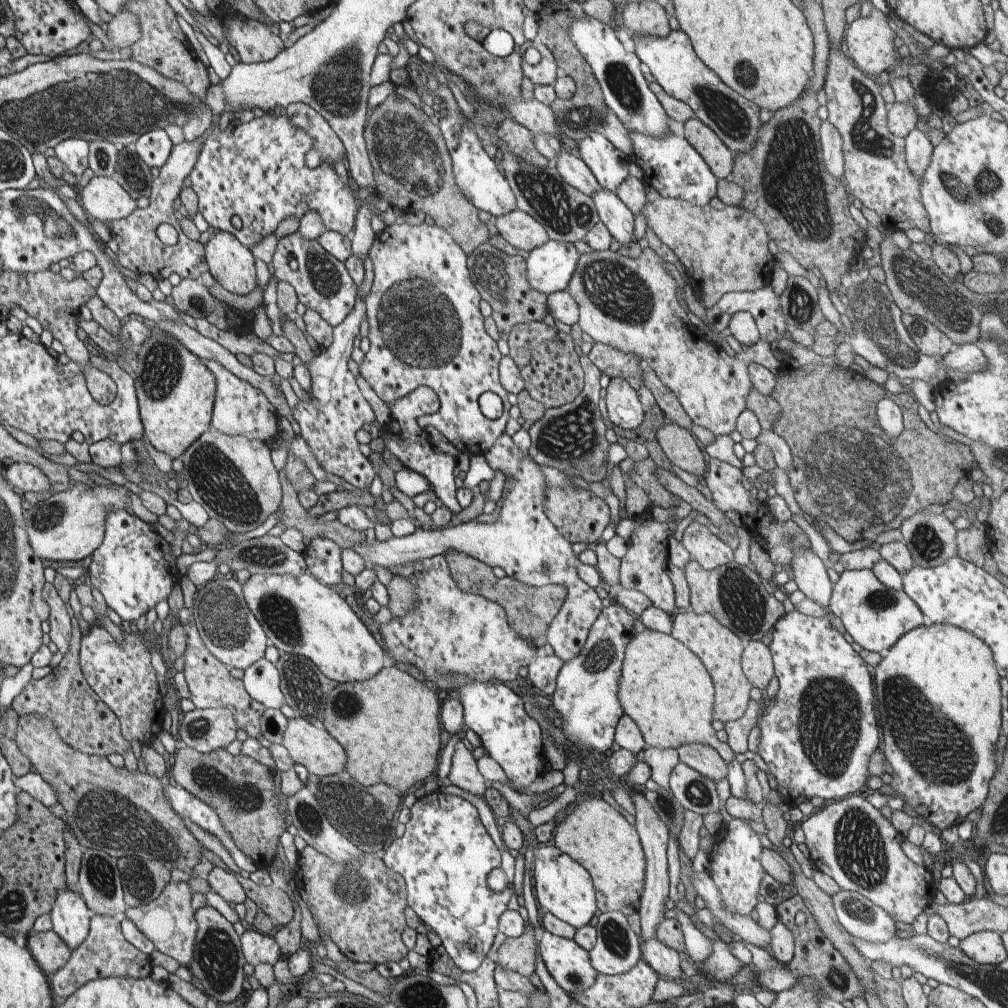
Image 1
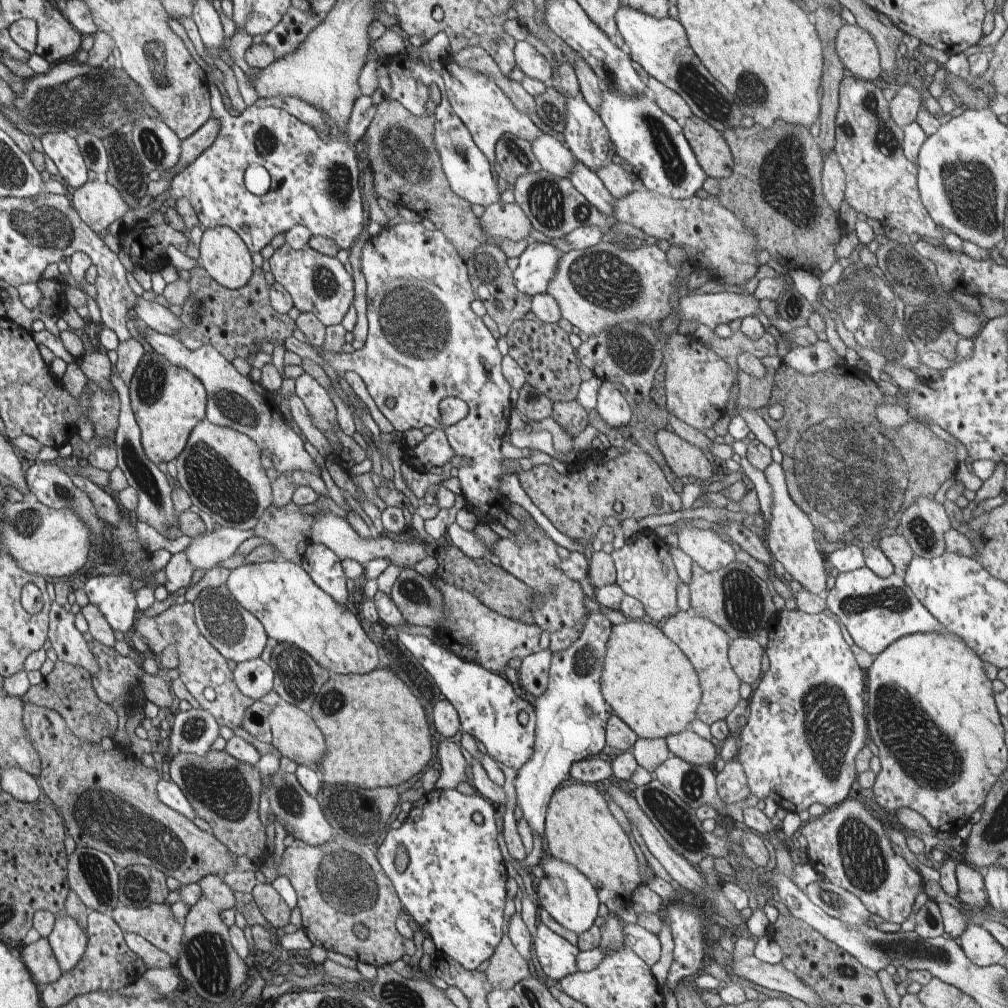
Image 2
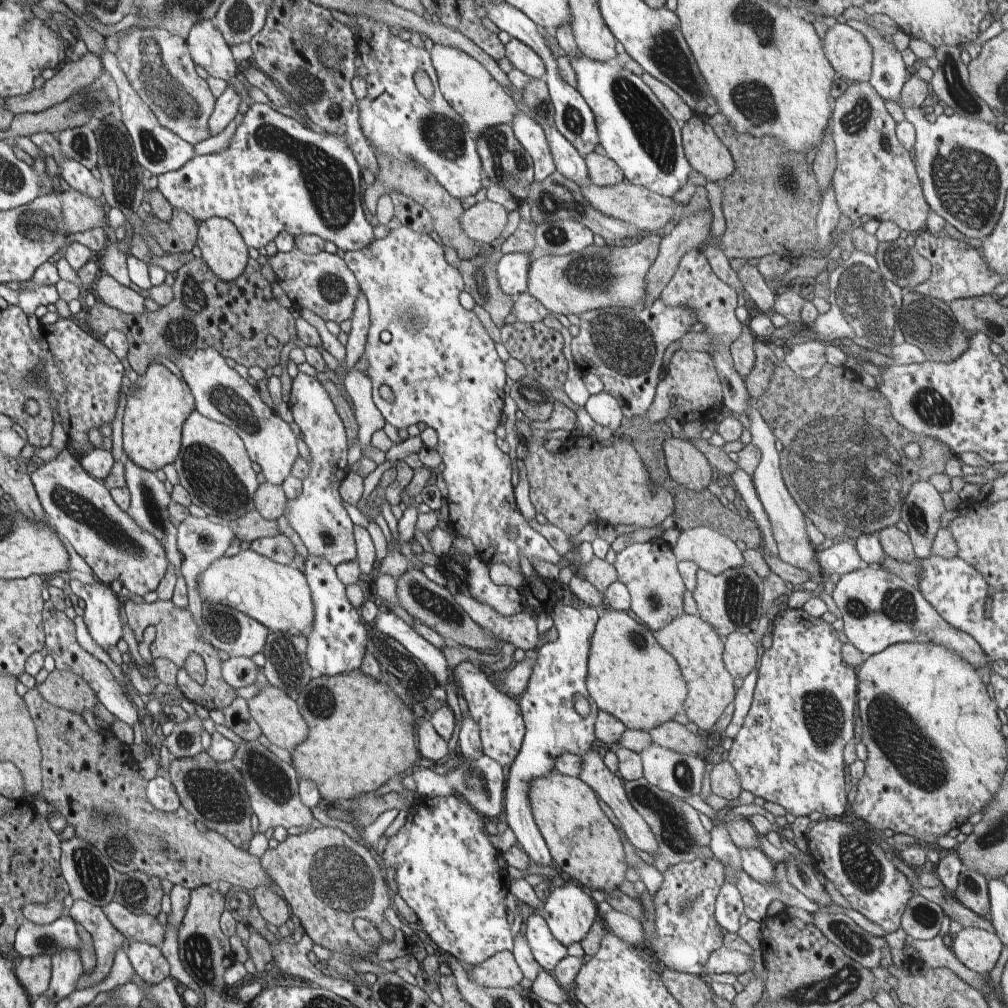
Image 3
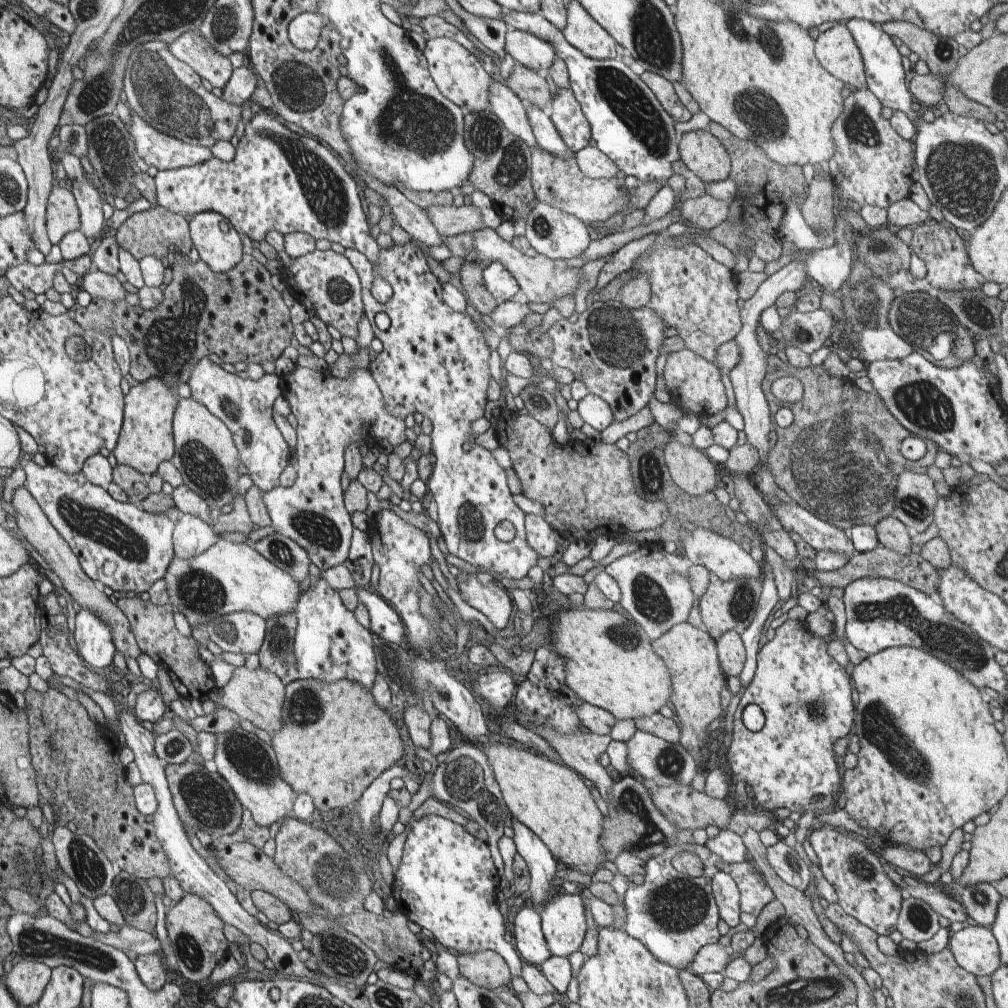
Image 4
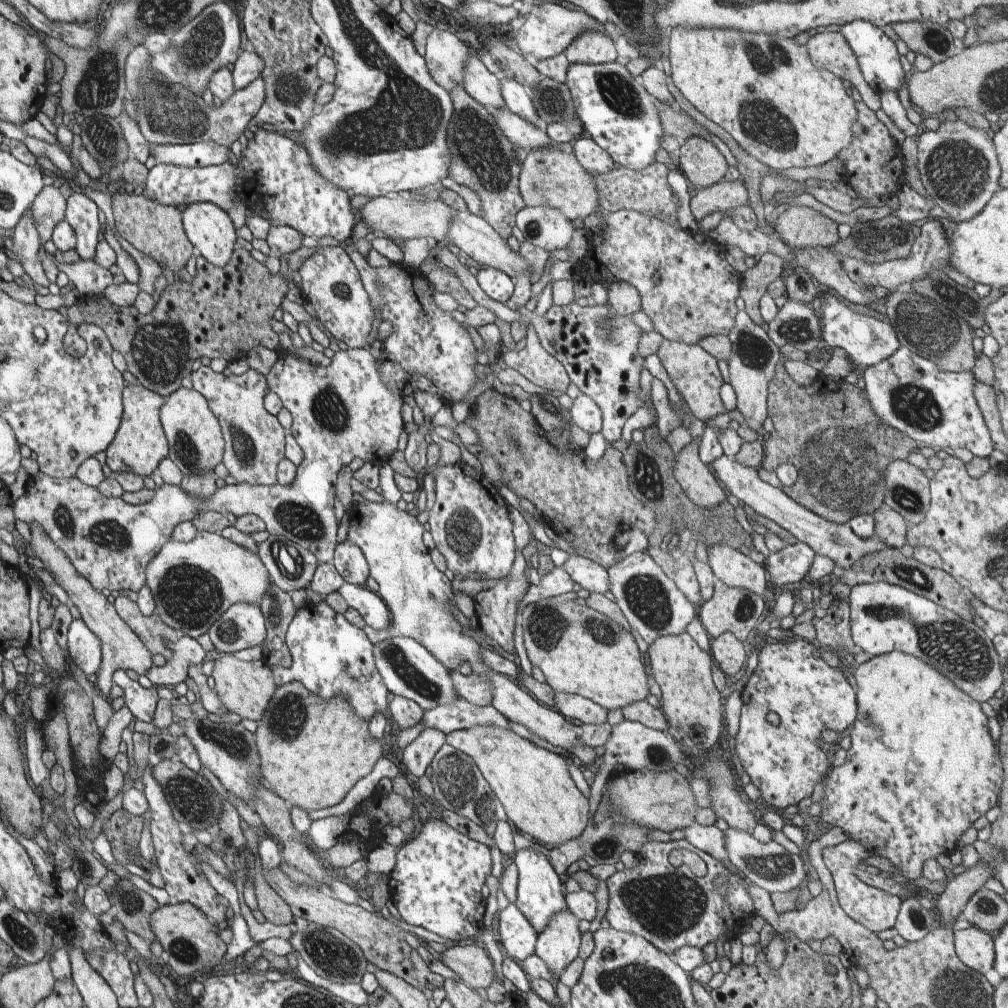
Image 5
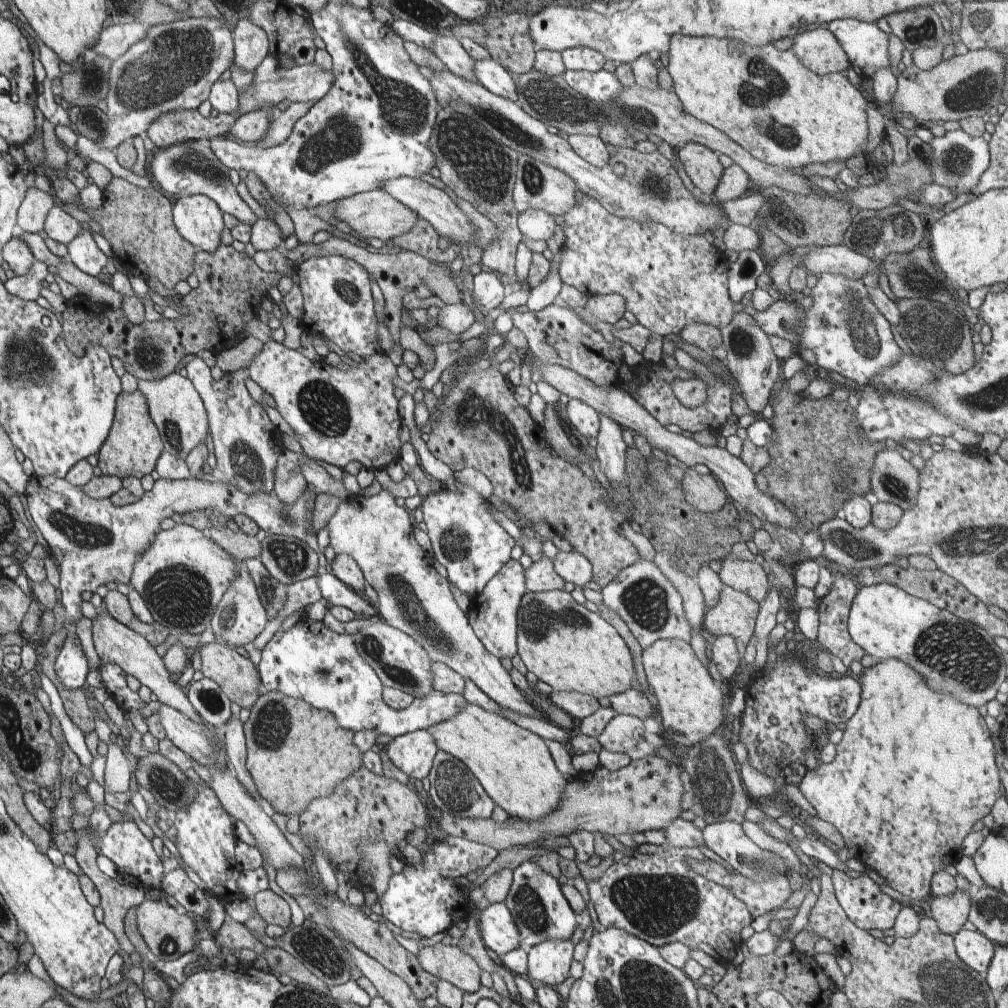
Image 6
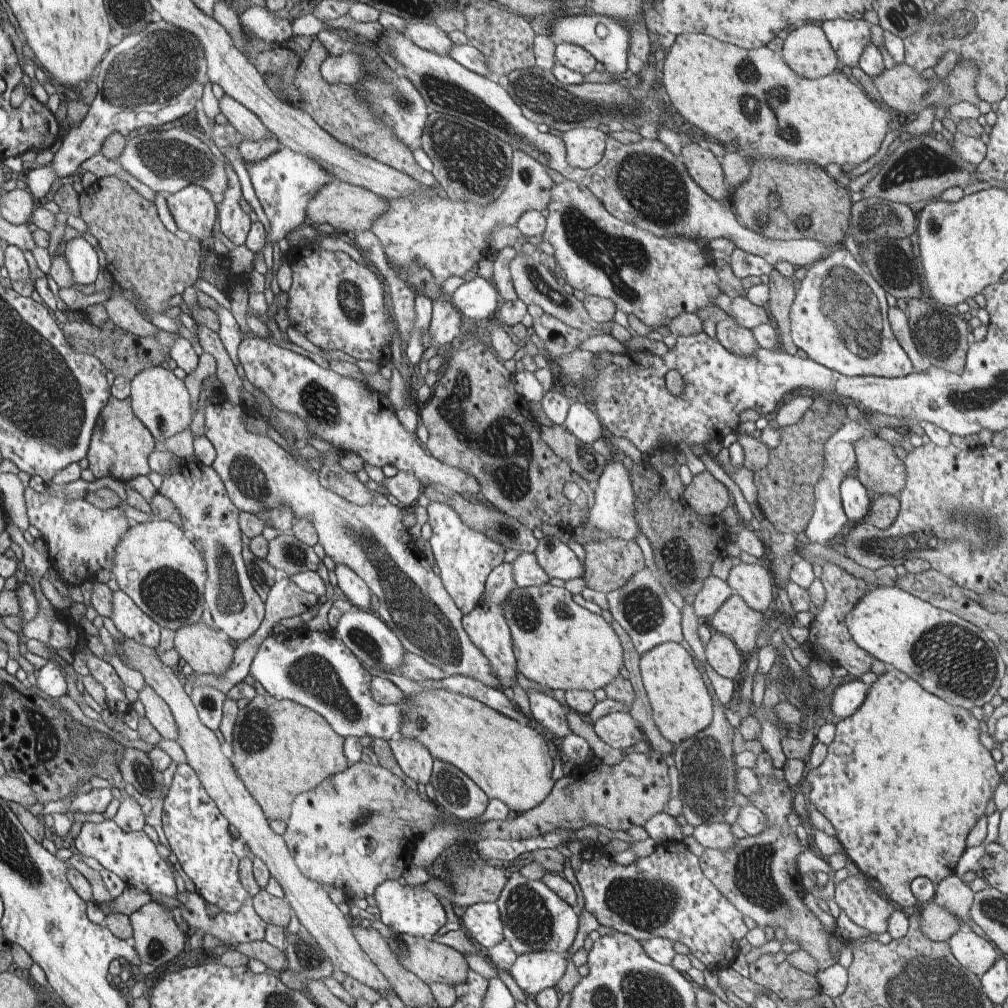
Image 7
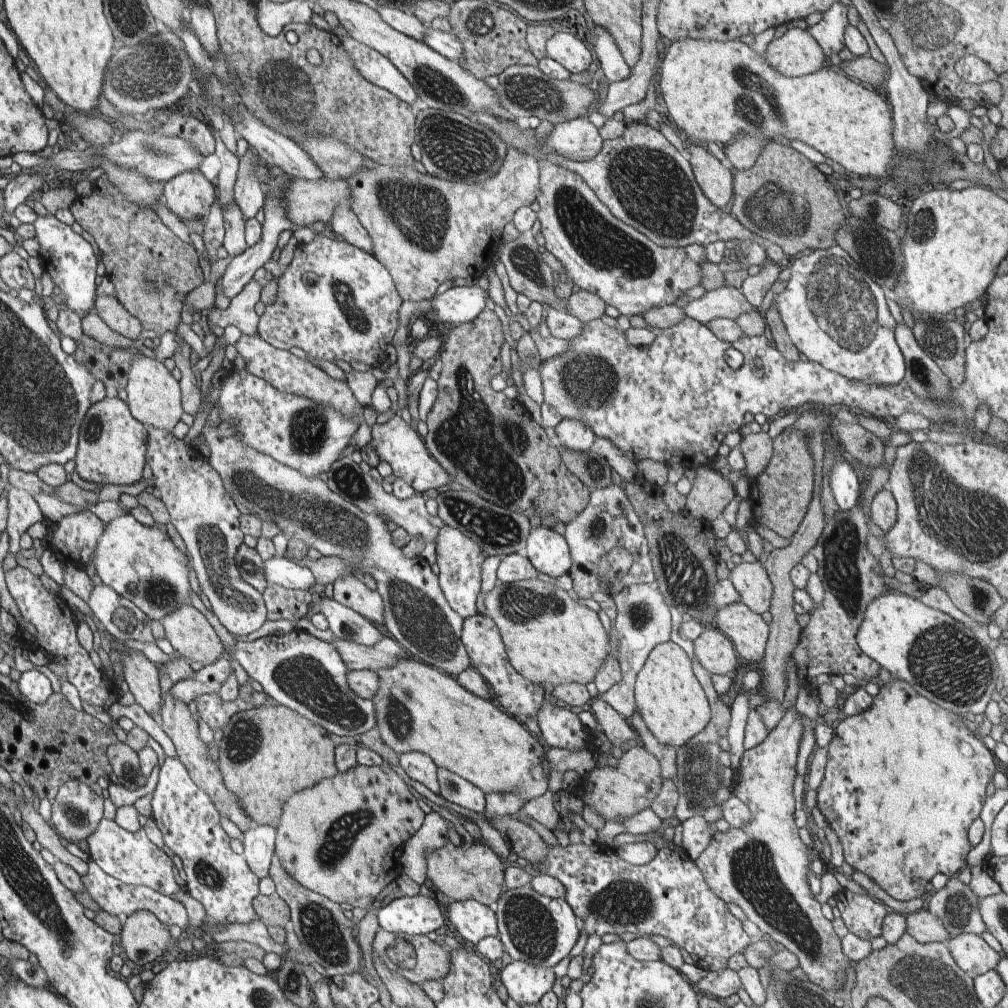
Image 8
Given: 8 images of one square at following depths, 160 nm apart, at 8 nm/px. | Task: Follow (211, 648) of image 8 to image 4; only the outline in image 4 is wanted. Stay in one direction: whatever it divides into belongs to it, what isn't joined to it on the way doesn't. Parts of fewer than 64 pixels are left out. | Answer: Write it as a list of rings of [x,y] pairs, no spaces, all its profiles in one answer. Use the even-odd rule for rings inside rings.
[[[236,667],[233,677],[220,691],[220,706],[239,714],[241,719],[250,720],[255,727],[262,728],[275,735],[283,727],[283,704],[286,702],[286,687],[276,673],[268,672],[262,667],[251,671]]]

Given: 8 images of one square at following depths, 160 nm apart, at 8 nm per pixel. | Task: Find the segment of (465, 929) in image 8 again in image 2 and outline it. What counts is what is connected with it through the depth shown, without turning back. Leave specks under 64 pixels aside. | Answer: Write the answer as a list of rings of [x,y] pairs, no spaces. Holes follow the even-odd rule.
[[[544,923],[537,925],[536,937],[534,938],[534,948],[538,962],[548,983],[557,984],[565,976],[578,972],[577,956],[581,951],[576,945],[568,942],[563,936],[550,930]]]

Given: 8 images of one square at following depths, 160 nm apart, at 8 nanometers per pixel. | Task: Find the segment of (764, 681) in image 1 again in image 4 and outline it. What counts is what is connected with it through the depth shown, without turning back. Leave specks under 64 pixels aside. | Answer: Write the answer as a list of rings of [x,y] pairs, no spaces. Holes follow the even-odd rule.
[[[736,631],[725,632],[717,640],[718,658],[726,678],[740,676],[743,671],[747,650],[741,635]]]

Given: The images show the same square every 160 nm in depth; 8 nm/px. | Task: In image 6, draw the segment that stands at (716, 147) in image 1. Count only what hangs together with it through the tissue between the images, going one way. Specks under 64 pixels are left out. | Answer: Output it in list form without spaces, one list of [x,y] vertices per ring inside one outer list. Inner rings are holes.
[[[700,143],[685,144],[676,152],[694,186],[712,199],[725,169],[719,155]]]

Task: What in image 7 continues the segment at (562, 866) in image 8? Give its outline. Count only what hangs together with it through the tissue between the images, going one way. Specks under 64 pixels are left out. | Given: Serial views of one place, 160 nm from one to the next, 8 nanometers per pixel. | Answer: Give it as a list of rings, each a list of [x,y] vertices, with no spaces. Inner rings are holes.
[[[683,842],[678,843],[664,843],[663,846],[656,846],[655,851],[648,857],[637,858],[632,864],[621,865],[606,852],[606,849],[596,846],[594,843],[589,845],[581,857],[580,868],[575,873],[576,880],[582,890],[582,898],[584,898],[584,908],[593,914],[599,924],[608,926],[618,932],[633,936],[636,940],[644,942],[651,938],[662,937],[673,940],[674,942],[684,943],[691,950],[691,954],[701,960],[708,970],[718,971],[722,968],[730,967],[735,961],[735,958],[740,954],[738,942],[746,936],[749,931],[744,923],[744,915],[723,895],[720,891],[704,876],[703,870],[700,869],[699,858],[694,855]]]

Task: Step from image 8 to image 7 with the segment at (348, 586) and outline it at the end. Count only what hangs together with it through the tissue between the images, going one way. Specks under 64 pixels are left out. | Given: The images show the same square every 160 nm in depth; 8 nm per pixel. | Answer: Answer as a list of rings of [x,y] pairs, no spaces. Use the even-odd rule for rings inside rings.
[[[338,563],[335,566],[337,585],[346,598],[361,610],[370,609],[371,590],[369,586],[349,566]]]

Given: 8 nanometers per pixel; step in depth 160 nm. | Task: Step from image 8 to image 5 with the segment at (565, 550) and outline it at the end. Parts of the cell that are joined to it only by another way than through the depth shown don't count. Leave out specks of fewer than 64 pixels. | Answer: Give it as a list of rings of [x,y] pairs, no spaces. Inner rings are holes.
[[[569,554],[568,560],[562,564],[562,568],[574,580],[574,583],[578,583],[582,589],[586,589],[590,593],[603,595],[609,591],[607,570],[586,557]]]

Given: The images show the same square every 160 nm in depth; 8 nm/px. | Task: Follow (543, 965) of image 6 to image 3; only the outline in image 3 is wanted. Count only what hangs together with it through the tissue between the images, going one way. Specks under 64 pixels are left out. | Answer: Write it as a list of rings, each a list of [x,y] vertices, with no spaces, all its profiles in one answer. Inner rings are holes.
[[[568,878],[563,886],[550,891],[542,914],[552,934],[564,946],[580,943],[598,915],[601,913],[591,894]]]

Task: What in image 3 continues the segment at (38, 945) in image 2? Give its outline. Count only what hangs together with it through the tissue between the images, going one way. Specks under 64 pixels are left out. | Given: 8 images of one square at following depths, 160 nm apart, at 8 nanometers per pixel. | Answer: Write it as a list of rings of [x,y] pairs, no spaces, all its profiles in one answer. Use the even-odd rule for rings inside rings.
[[[41,954],[33,957],[20,957],[16,966],[16,976],[27,989],[32,1002],[45,994],[51,982],[51,956]]]

